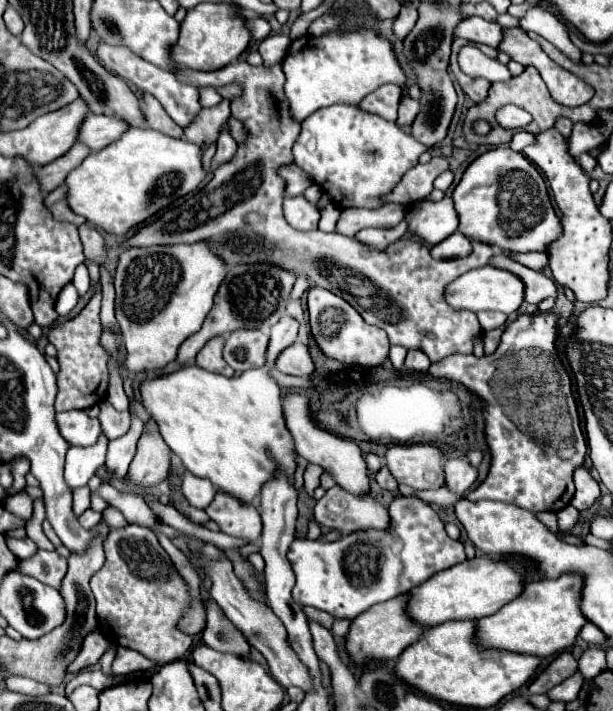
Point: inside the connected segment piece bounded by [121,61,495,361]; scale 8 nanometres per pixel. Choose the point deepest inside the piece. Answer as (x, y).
(401, 289)

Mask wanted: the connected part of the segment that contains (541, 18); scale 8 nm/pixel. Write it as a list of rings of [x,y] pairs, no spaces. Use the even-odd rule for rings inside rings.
[[[531,7],[519,19],[519,27],[525,29],[525,31],[539,33],[547,41],[551,41],[557,49],[561,49],[565,55],[569,55],[573,61],[577,61],[577,63],[581,61],[581,51],[571,43],[563,23],[553,13],[547,13],[541,7]]]

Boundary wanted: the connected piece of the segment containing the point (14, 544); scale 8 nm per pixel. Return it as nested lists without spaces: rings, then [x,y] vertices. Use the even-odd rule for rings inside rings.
[[[7,537],[7,547],[15,553],[15,557],[19,559],[25,559],[25,557],[31,557],[35,551],[37,551],[37,545],[31,541],[31,539],[11,539]]]

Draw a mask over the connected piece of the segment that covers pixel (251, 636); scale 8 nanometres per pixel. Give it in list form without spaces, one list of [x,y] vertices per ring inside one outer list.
[[[229,559],[201,561],[201,563],[203,563],[203,571],[207,571],[211,575],[211,581],[213,581],[211,597],[219,603],[219,607],[223,609],[223,613],[227,615],[227,619],[245,635],[245,639],[249,641],[249,645],[253,645],[267,659],[267,665],[269,665],[271,675],[281,685],[297,685],[303,691],[313,689],[309,671],[305,669],[305,665],[301,665],[299,657],[293,653],[291,645],[287,643],[285,627],[281,625],[281,621],[271,613],[271,609],[263,601],[257,601],[257,599],[253,599],[247,593],[247,589],[243,587],[243,583],[233,573],[233,565],[229,563]]]

